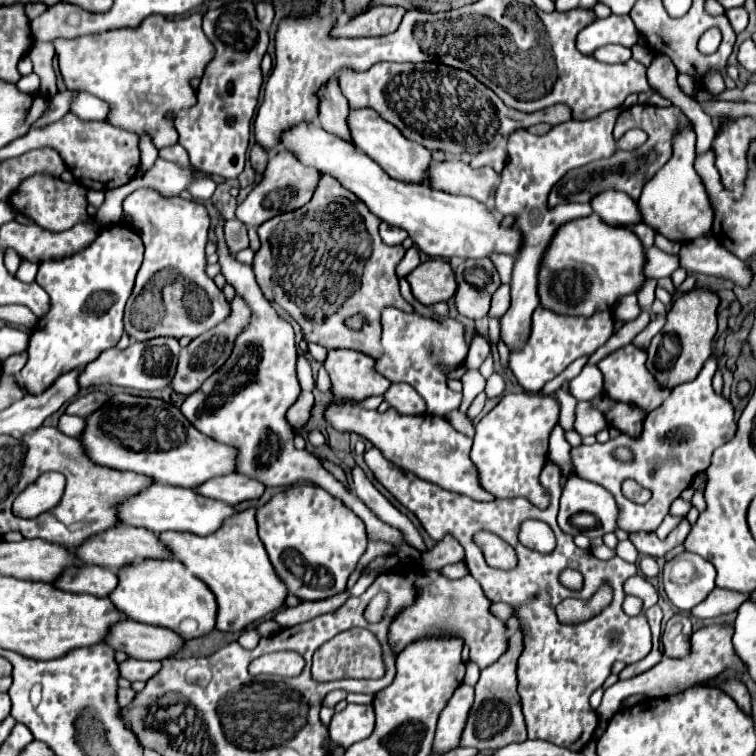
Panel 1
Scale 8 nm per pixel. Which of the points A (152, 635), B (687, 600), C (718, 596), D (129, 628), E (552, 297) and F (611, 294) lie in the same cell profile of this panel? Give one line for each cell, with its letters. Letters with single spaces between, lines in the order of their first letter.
A D
B
C
E F

